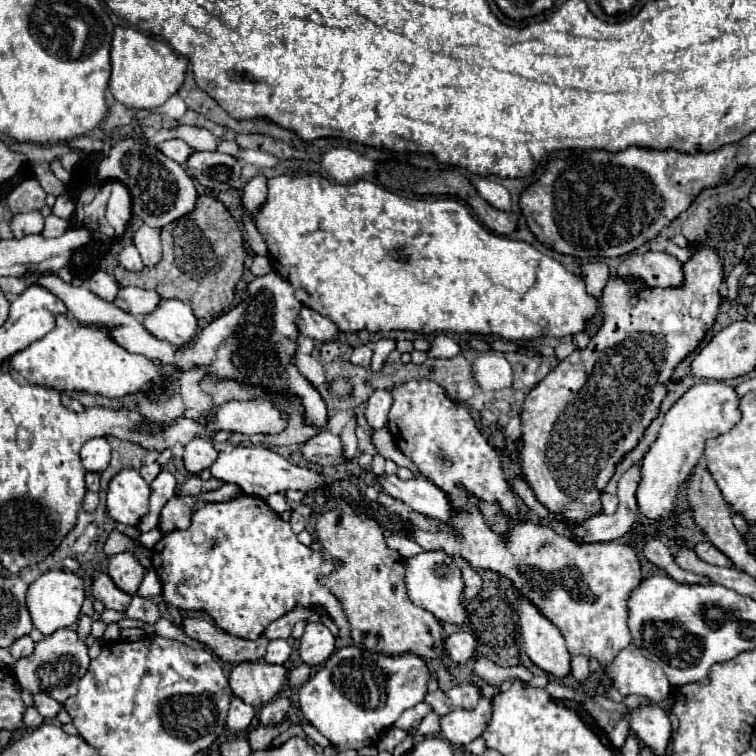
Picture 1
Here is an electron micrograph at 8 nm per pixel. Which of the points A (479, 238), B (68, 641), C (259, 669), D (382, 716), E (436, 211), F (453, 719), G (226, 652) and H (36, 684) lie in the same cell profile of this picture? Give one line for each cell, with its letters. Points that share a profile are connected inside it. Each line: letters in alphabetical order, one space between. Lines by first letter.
A E
B H
C
D
F
G

